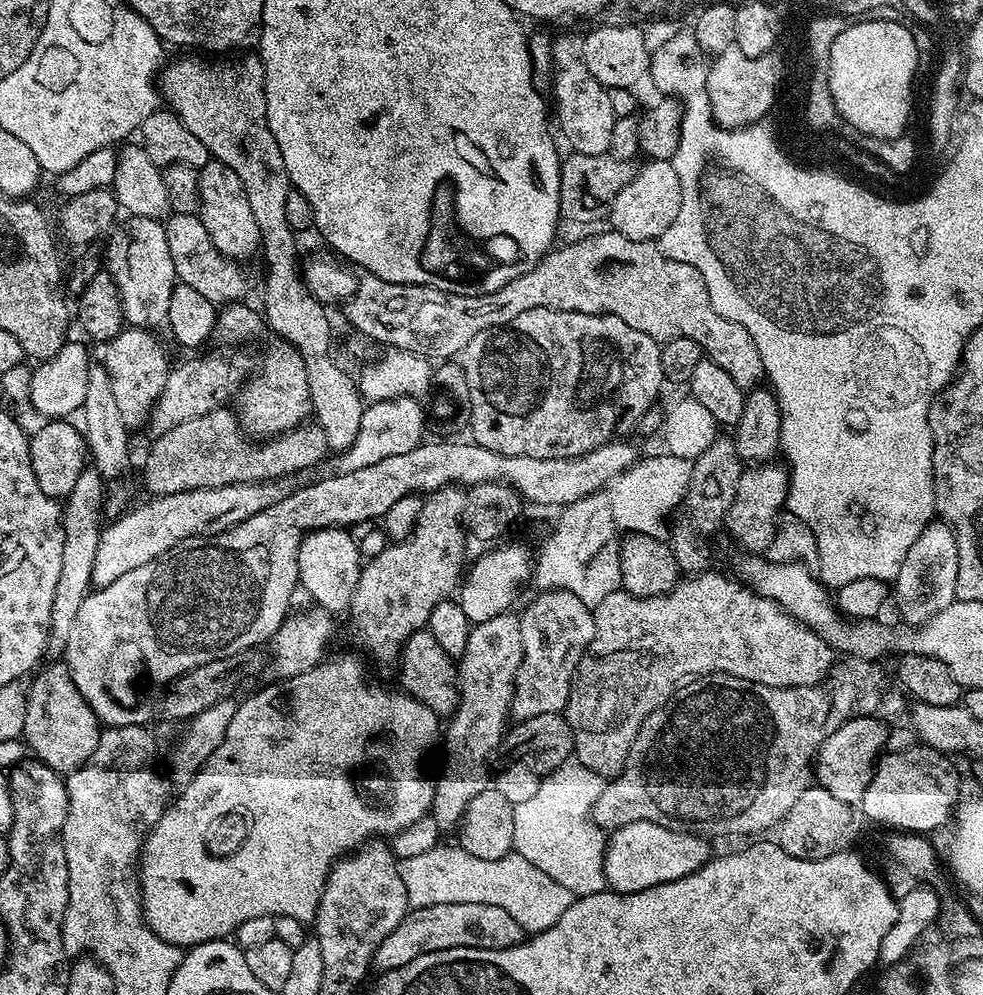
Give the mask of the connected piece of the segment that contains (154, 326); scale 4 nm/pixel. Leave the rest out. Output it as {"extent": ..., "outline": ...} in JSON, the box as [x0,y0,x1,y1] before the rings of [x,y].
{"extent":[106,215,178,333],"outline":[[[129,215],[121,219],[107,237],[108,264],[106,271],[114,278],[118,286],[118,294],[122,298],[122,314],[131,327],[144,328],[148,332],[163,333],[168,327],[170,318],[170,294],[174,294],[174,286],[178,283],[174,262],[170,259],[170,245],[166,242],[166,230],[163,223],[154,218]]]}

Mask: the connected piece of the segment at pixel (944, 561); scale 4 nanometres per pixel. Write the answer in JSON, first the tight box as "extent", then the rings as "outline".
{"extent":[894,520,958,627],"outline":[[[940,520],[929,521],[922,534],[916,536],[914,546],[907,551],[902,569],[894,581],[894,602],[903,620],[911,627],[919,627],[940,613],[956,599],[958,578],[958,546],[952,531]]]}

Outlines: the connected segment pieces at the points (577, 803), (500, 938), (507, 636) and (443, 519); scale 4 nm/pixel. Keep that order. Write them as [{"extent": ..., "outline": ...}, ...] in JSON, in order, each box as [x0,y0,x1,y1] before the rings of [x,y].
[{"extent":[513,758,607,898],"outline":[[[573,758],[541,779],[534,798],[514,805],[513,851],[578,898],[605,891],[607,887],[604,874],[607,835],[592,821],[594,802],[601,797],[605,783],[603,776]]]},{"extent":[372,902,526,974],"outline":[[[453,902],[445,905],[422,906],[413,908],[405,916],[404,921],[374,950],[372,968],[383,974],[390,970],[398,970],[414,958],[422,958],[422,954],[434,954],[438,950],[454,950],[455,948],[481,948],[482,950],[506,950],[510,946],[518,946],[526,939],[526,933],[502,906],[490,906],[477,902]]]},{"extent":[430,611,522,834],"outline":[[[507,611],[502,615],[495,615],[494,618],[487,619],[486,622],[473,625],[470,639],[466,642],[466,650],[463,651],[458,660],[457,688],[459,690],[459,702],[457,708],[449,717],[442,736],[443,740],[445,739],[446,760],[440,776],[437,775],[434,782],[435,796],[430,815],[436,820],[436,826],[442,834],[448,834],[450,831],[453,833],[459,827],[462,816],[471,800],[489,787],[492,774],[490,762],[492,758],[495,759],[506,731],[506,718],[509,719],[511,713],[513,690],[521,660],[522,632],[517,613]]]},{"extent":[346,487,467,664],"outline":[[[463,487],[439,488],[424,496],[422,514],[408,540],[389,543],[372,561],[365,563],[360,570],[358,586],[354,590],[352,604],[346,613],[352,619],[352,632],[356,640],[380,664],[399,661],[400,652],[410,638],[410,634],[427,629],[430,610],[438,602],[449,599],[461,587],[462,577],[466,572],[464,554],[464,522],[467,491]]]}]

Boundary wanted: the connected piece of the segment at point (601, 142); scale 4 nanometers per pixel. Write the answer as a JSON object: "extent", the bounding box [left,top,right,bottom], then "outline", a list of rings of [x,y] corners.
{"extent":[552,63,616,155],"outline":[[[577,63],[561,67],[555,73],[552,92],[556,94],[554,120],[560,123],[560,132],[569,144],[567,147],[578,154],[605,155],[616,125],[608,89],[598,82],[598,78],[594,78],[594,74],[590,74],[590,70],[586,70],[584,64]]]}

